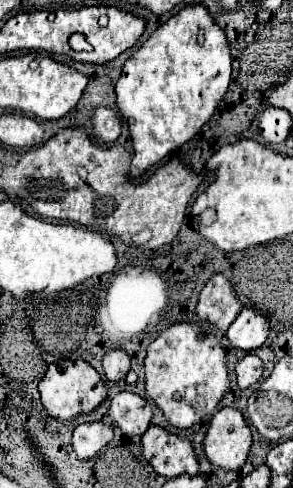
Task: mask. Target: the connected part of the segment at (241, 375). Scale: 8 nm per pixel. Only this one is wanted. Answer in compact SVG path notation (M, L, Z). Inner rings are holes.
M249 354L245 358L241 358L235 366L237 370L237 382L239 382L239 388L249 388L253 386L261 376L263 376L263 362L259 360L259 356L255 354Z

